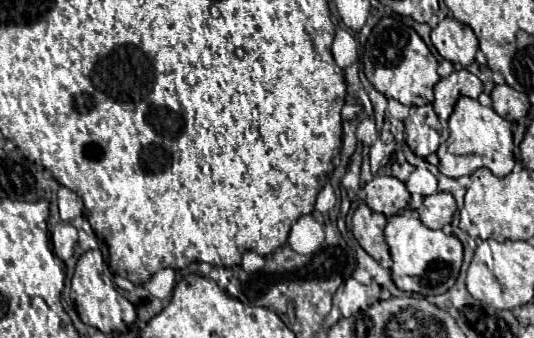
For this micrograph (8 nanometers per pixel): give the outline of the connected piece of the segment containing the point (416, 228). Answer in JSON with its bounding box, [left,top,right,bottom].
[385,214,463,296]

